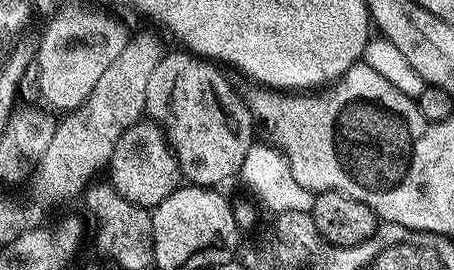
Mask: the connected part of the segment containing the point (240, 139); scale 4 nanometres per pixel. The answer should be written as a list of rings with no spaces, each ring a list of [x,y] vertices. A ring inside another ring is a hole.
[[[185,49],[167,50],[160,65],[156,65],[146,90],[146,115],[157,123],[166,133],[170,150],[178,159],[178,167],[191,184],[199,187],[217,188],[218,183],[230,179],[241,172],[244,157],[256,141],[256,120],[248,106],[247,100],[234,92],[234,87],[217,71],[213,62],[199,57]]]

